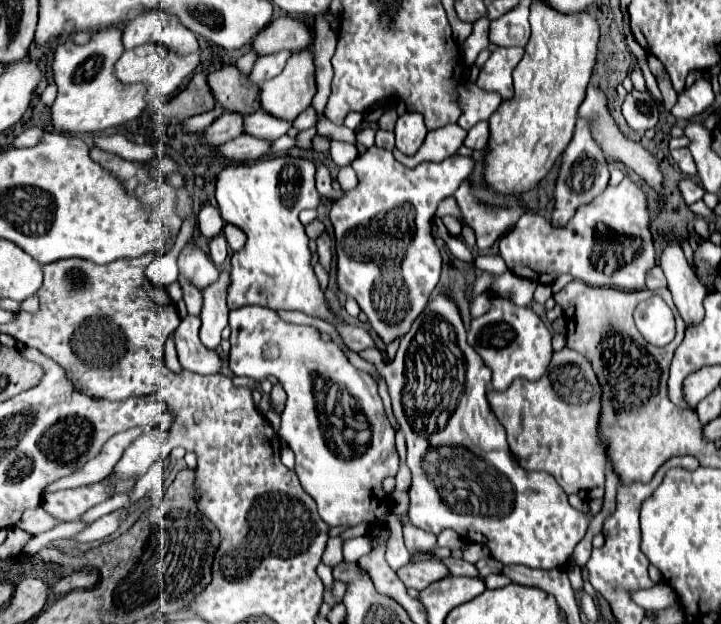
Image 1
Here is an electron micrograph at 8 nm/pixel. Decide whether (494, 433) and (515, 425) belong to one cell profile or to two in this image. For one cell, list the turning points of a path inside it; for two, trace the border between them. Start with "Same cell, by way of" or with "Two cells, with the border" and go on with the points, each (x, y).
Two cells, with the border (489, 388), (487, 396), (497, 420), (506, 430), (506, 439), (511, 454), (521, 465), (521, 468), (528, 471), (544, 472)

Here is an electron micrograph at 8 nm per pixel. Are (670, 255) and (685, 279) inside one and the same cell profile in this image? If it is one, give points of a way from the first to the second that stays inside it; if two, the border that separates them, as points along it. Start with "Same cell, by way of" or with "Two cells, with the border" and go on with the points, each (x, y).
Same cell, by way of (677, 268)

